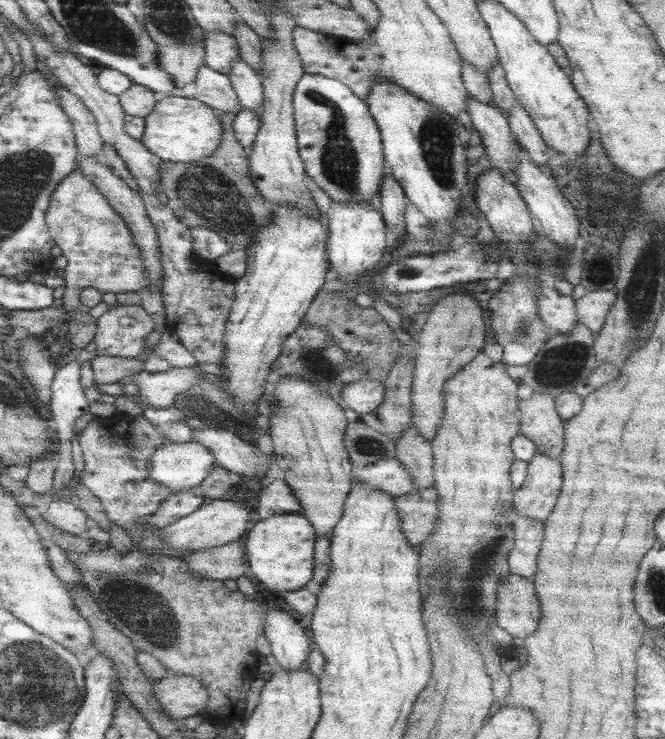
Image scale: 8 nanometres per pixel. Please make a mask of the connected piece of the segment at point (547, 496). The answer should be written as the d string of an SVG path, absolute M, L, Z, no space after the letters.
M535 454L535 458L527 462L527 478L523 486L513 492L513 512L519 518L545 522L559 494L559 484L559 460Z

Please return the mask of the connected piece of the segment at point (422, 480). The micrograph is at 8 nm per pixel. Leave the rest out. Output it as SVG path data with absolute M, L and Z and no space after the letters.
M407 428L395 442L395 460L407 472L415 492L433 488L433 450L415 428Z

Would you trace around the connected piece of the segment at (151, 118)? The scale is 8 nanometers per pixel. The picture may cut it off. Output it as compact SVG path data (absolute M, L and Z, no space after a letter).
M167 96L159 100L145 118L125 116L125 134L137 142L141 140L153 156L163 160L163 164L191 164L217 152L223 138L223 126L221 116L207 104L195 98Z

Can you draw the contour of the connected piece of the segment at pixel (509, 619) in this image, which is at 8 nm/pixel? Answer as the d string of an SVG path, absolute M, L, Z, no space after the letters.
M509 574L503 580L499 580L499 586L497 586L497 604L495 604L495 624L499 624L499 628L507 634L511 634L513 638L525 638L527 634L531 634L537 626L537 620L539 620L539 606L537 606L537 600L535 600L535 594L533 594L533 584L523 580L521 576L513 576Z

